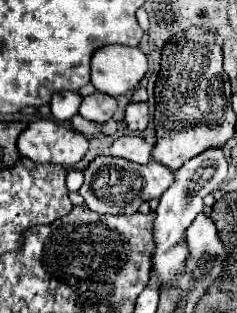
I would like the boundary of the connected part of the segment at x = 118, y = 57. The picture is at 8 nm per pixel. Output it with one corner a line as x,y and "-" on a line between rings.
104,46
92,56
92,84
98,92
110,96
124,96
134,92
146,76
148,64
140,48

